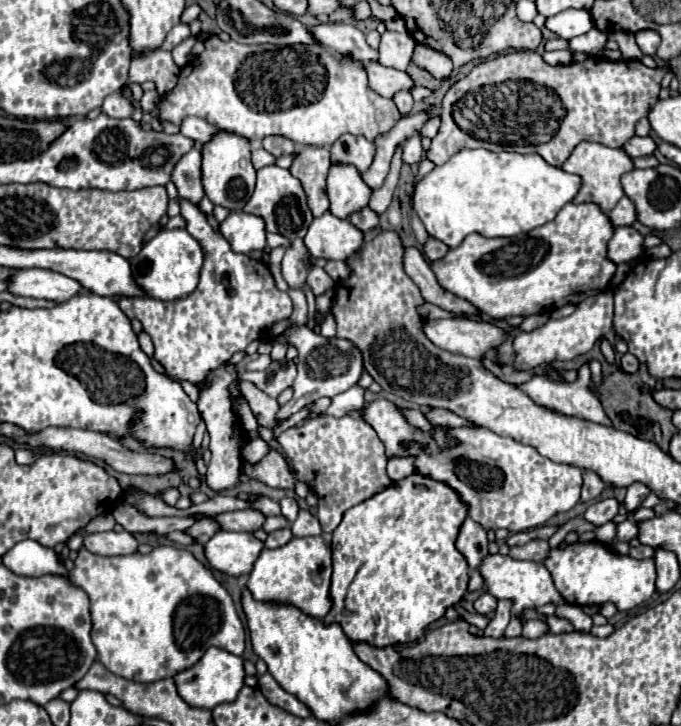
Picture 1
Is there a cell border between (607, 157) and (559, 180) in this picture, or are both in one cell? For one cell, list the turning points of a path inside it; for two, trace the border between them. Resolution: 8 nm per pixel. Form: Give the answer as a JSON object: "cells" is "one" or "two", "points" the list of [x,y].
{"cells":"two","points":[[562,167],[562,170],[565,170],[566,172],[572,174],[577,174],[582,179],[580,191],[576,194],[576,197],[573,199],[573,202]]}

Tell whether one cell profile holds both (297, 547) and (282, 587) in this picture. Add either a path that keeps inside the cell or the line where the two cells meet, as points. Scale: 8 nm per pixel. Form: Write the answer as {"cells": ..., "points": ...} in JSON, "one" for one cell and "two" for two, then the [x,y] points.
{"cells":"one","points":[[301,566],[286,569],[286,584]]}

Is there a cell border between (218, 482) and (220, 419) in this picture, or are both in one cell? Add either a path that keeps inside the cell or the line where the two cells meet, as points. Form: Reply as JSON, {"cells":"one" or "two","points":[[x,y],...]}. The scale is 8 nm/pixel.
{"cells":"one","points":[[219,451]]}

